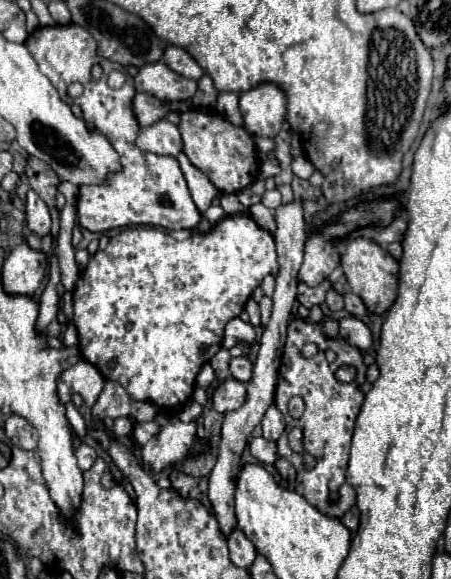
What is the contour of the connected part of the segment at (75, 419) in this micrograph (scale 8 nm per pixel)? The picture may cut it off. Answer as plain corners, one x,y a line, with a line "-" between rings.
72,401
68,402
65,405
66,417
69,423
75,427
77,435
85,435
87,433
87,427
85,427
85,421
83,421
83,416
77,410

